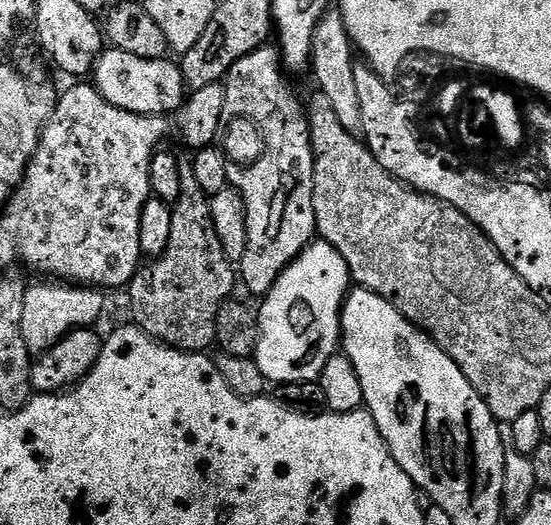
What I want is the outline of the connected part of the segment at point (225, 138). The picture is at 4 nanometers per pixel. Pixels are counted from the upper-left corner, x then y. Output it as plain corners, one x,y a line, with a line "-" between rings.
268,45
241,57
241,61
229,69
223,88
225,109
221,113
221,150
229,169
229,184
241,193
245,201
249,229
249,245
245,245
245,257
237,264
237,271
242,286
244,283
256,297
267,295
269,289
273,289
281,272
317,235
313,209
315,158
311,152
311,130
304,104
303,107
299,104
286,78
278,50

